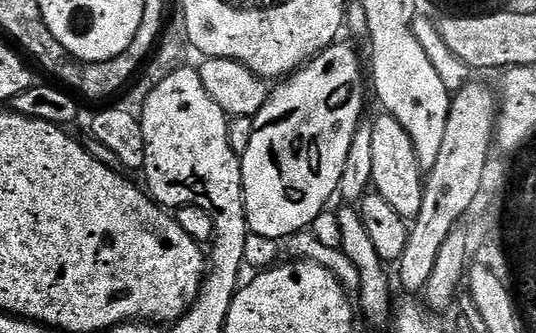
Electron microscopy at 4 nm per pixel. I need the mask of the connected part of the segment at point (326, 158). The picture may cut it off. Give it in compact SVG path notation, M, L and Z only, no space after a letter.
M335 43L329 45L322 53L312 61L306 62L301 69L291 73L281 83L269 90L264 107L260 107L260 111L254 117L254 134L252 135L252 143L248 143L248 151L244 151L244 155L240 158L242 162L242 198L246 204L246 224L249 232L254 233L258 237L267 237L270 241L278 241L281 239L289 239L293 233L301 233L309 230L313 226L316 218L321 213L327 212L326 205L331 200L335 200L338 184L340 183L340 175L344 175L344 163L348 160L348 147L352 147L352 139L356 135L358 125L364 120L362 113L362 73L364 77L364 65L358 62L358 53L350 45L342 45L343 43Z

